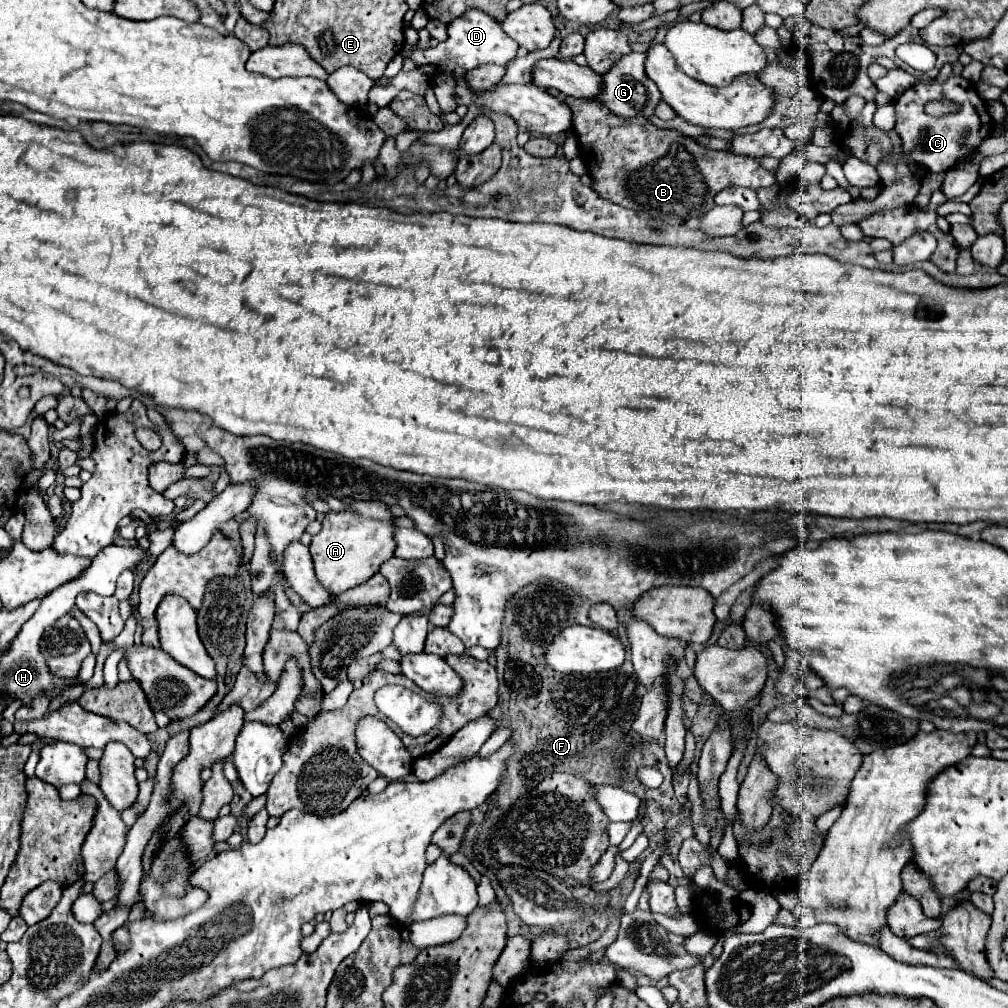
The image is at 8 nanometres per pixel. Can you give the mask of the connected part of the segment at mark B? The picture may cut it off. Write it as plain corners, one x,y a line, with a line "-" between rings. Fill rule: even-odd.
566,97
572,111
572,129
578,139
578,155
594,179
592,189
622,207
646,213
662,221
688,221
714,207
714,195
724,187
740,185
762,189
776,185
774,171
764,169
758,159
712,151
676,129
658,129
650,133
650,123
640,119
622,119
594,99

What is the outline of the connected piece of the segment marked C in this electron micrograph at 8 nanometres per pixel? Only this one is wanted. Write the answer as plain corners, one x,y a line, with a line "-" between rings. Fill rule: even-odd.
950,75
946,81
916,83
910,89
906,89
900,97
894,99
894,107
896,107
896,131
902,137
904,153
910,157
912,163
926,165
930,171
942,171
942,169
954,167
962,155
964,145
972,147
974,151
976,145
980,145
980,141
992,129
992,127
982,129
984,123
980,119
978,107
982,109
984,103
976,95
974,83
958,75
-
936,99
950,99
958,111
942,115
942,117
926,115
924,105

